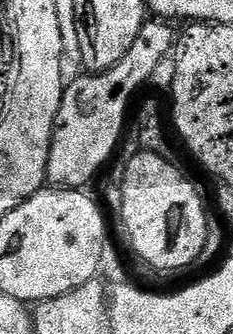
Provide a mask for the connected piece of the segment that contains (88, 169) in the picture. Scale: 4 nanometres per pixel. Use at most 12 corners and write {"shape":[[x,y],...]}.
{"shape":[[142,25],[107,72],[63,87],[46,167],[85,189],[113,158],[126,107],[175,47]]}

